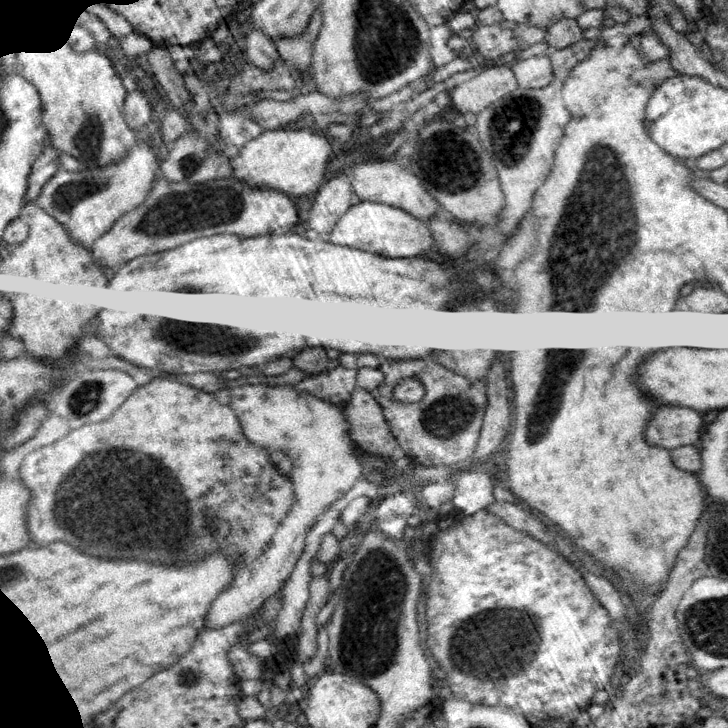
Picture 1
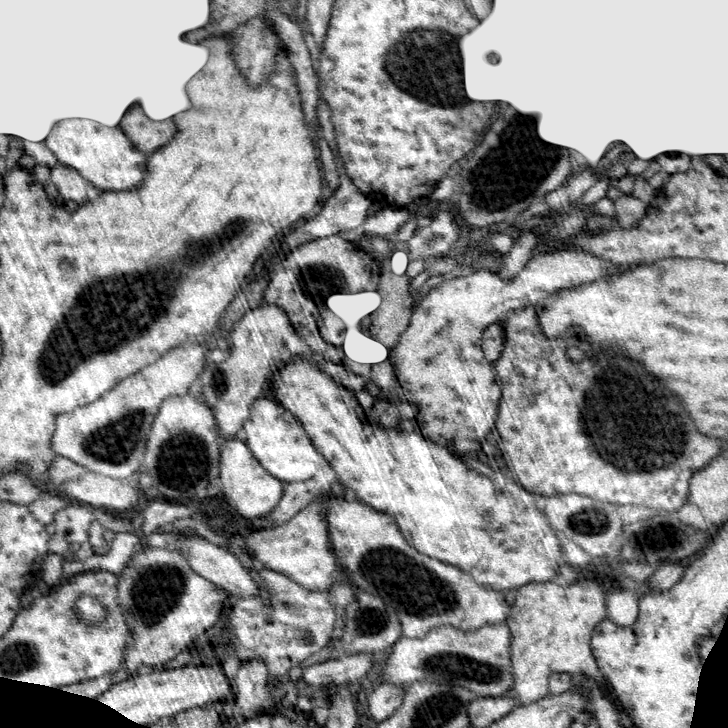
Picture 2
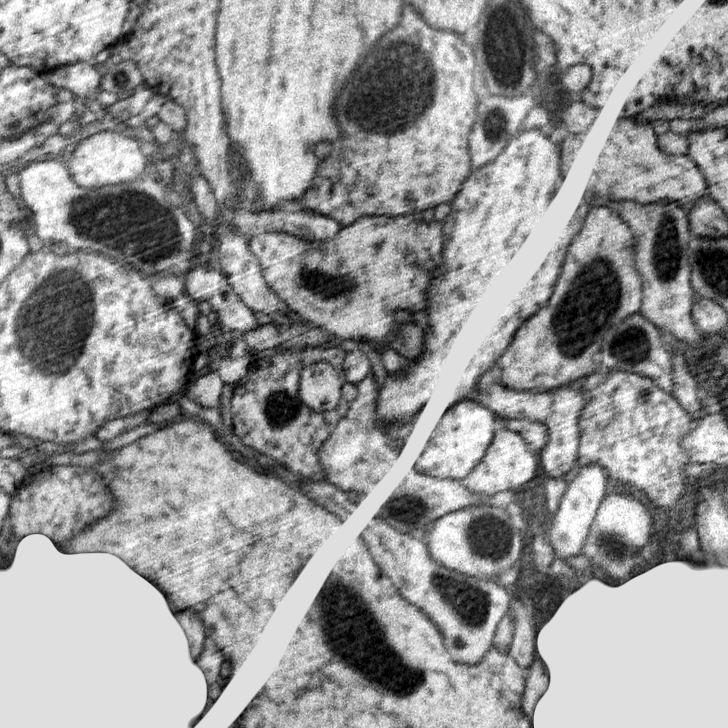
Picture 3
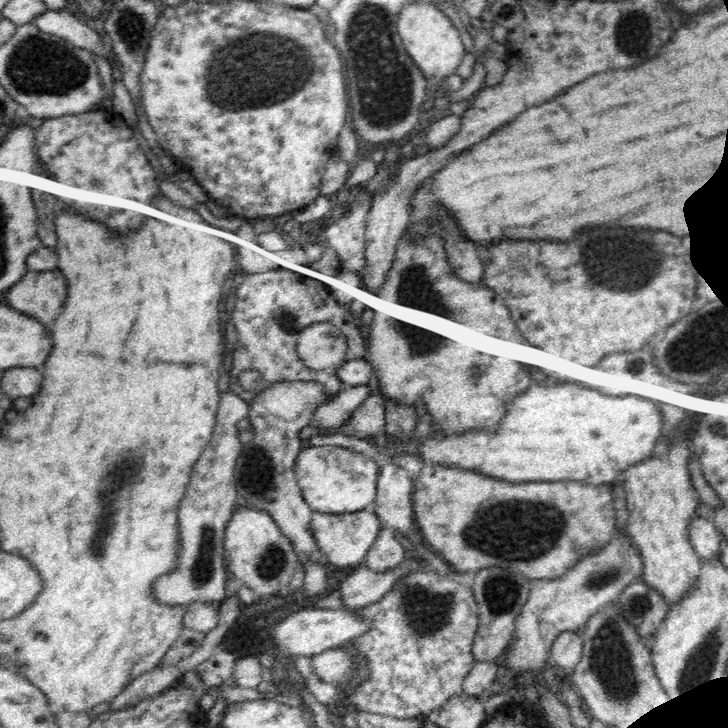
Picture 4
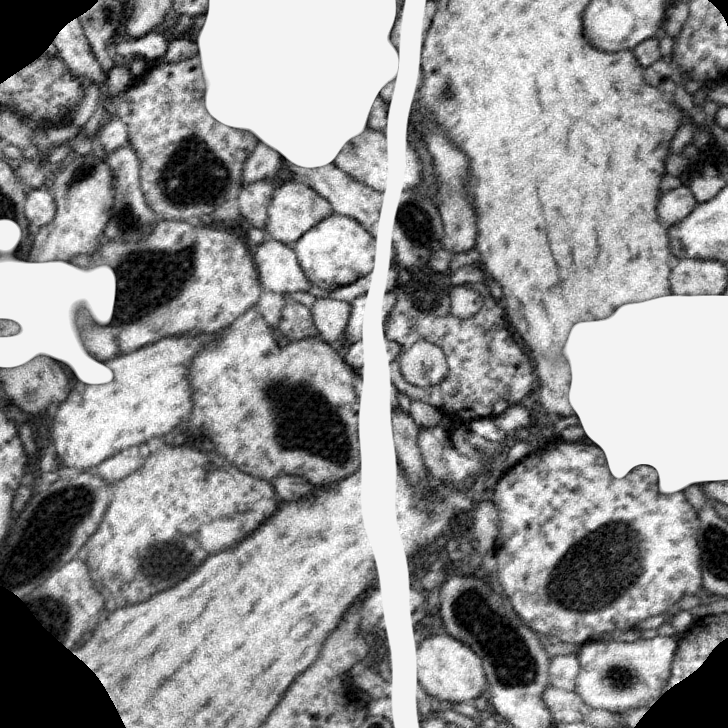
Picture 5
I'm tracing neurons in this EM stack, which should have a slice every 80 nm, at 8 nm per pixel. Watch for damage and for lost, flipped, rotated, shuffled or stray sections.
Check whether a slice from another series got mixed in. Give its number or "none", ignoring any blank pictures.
none

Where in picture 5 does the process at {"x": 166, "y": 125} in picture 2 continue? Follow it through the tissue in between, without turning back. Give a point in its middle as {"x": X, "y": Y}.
{"x": 695, "y": 284}

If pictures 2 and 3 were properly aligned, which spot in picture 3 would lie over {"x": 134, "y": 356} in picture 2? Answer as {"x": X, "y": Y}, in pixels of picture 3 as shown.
{"x": 388, "y": 598}

